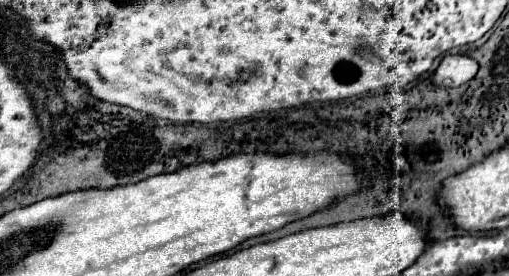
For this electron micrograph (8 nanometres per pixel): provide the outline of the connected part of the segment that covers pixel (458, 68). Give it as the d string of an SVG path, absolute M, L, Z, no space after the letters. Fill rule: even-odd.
M447 54L439 68L433 72L433 84L437 86L461 86L469 82L479 70L479 64L467 54Z

